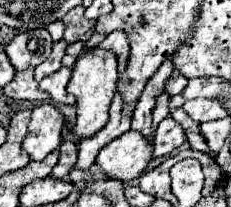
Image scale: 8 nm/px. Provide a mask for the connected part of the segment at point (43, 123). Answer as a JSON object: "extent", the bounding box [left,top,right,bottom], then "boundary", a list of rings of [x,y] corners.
{"extent":[22,104,64,160],"boundary":[[[42,104],[32,110],[32,120],[22,148],[28,150],[32,160],[44,160],[62,142],[64,116],[56,106]]]}

